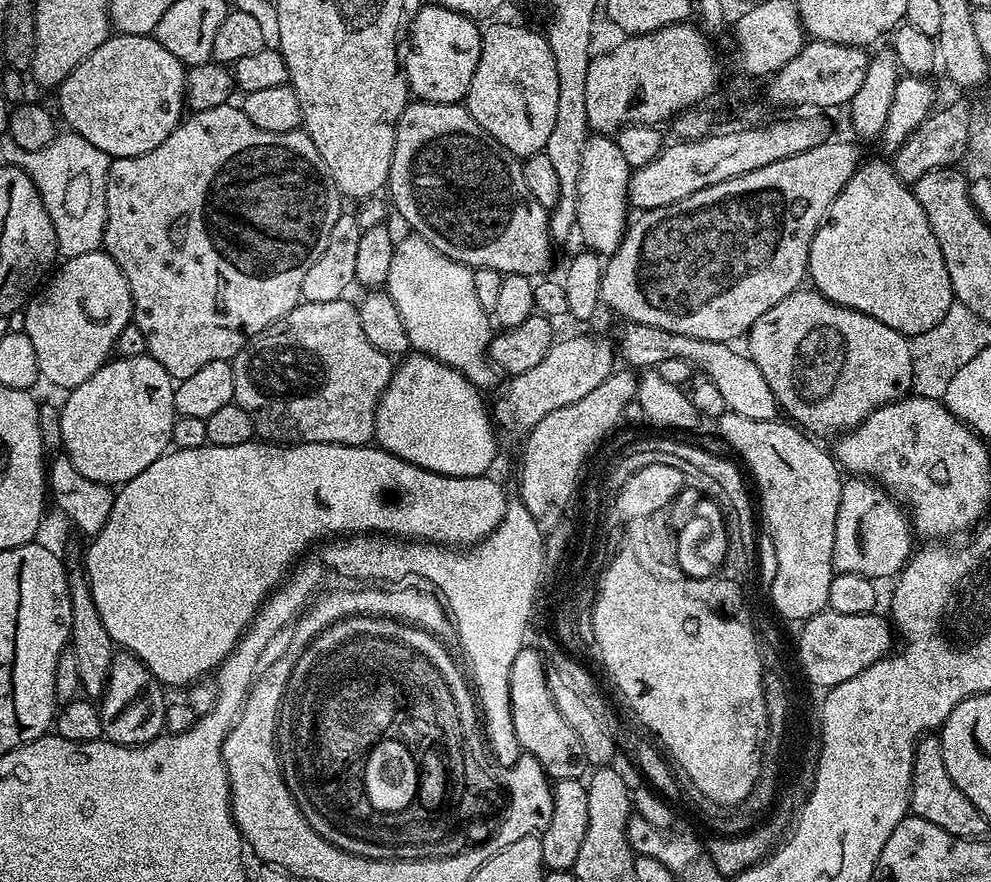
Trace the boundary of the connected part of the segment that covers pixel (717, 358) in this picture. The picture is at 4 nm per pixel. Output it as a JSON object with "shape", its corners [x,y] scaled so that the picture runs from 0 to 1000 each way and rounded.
{"shape":[[[637,365],[629,368],[631,372],[626,376],[626,395],[624,390],[624,404],[631,408],[639,418],[658,420],[668,410],[673,408],[690,408],[697,413],[699,418],[708,421],[714,425],[716,434],[723,439],[723,444],[727,448],[727,454],[732,459],[734,466],[741,469],[749,469],[749,474],[761,474],[762,476],[782,476],[785,472],[785,459],[773,429],[769,429],[769,420],[759,408],[759,405],[750,398],[742,399],[742,393],[736,392],[732,388],[716,388],[715,385],[705,385],[696,383],[692,379],[680,379],[676,374],[668,374],[664,370],[652,370],[651,367],[640,367]]]}

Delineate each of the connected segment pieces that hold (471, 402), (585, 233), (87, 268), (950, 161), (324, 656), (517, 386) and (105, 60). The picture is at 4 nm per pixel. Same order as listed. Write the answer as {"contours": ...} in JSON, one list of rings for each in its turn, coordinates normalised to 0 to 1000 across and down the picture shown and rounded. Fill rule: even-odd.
{"contours":[[[[412,401],[407,405],[399,414],[394,433],[390,438],[390,442],[383,448],[383,455],[379,461],[379,493],[378,502],[382,507],[387,508],[394,515],[398,515],[402,519],[406,519],[410,524],[414,524],[418,528],[426,528],[435,535],[441,535],[447,540],[487,540],[493,534],[492,529],[501,522],[501,490],[496,486],[498,482],[497,473],[494,471],[494,463],[488,459],[485,441],[479,440],[473,431],[471,431],[465,422],[460,417],[450,415],[446,410],[442,410],[438,406],[427,401]]],[[[614,152],[594,153],[591,170],[587,170],[587,193],[583,196],[583,247],[581,263],[589,271],[588,280],[606,291],[613,293],[624,283],[630,273],[630,264],[636,253],[636,232],[634,229],[634,205],[636,192],[632,179],[628,179],[628,170],[624,170],[621,158]]],[[[104,283],[70,290],[64,298],[23,350],[24,378],[34,391],[41,427],[57,440],[72,442],[109,412],[119,379],[134,366],[133,334],[119,297]]],[[[957,118],[950,127],[941,126],[935,132],[930,141],[928,141],[916,155],[907,160],[908,169],[904,172],[904,178],[899,178],[898,185],[904,192],[904,200],[907,204],[917,211],[923,210],[926,202],[930,202],[930,197],[934,197],[938,193],[947,193],[948,190],[959,190],[974,180],[977,170],[977,152],[983,144],[982,128],[977,128],[977,122],[973,118]]],[[[372,696],[372,697],[370,697],[370,698],[361,698],[361,697],[358,697],[358,698],[348,698],[348,700],[346,700],[346,701],[340,701],[340,703],[338,703],[338,704],[337,704],[337,706],[336,706],[336,707],[333,707],[333,709],[331,709],[331,711],[330,711],[330,712],[326,712],[326,713],[325,713],[325,715],[323,715],[323,718],[321,718],[321,720],[320,720],[320,721],[319,721],[319,722],[317,722],[317,723],[316,723],[316,726],[314,726],[314,727],[313,727],[313,729],[311,729],[311,730],[310,730],[310,731],[309,731],[309,734],[308,734],[308,735],[307,735],[307,736],[306,736],[306,738],[304,738],[304,739],[307,739],[307,740],[305,740],[305,741],[304,741],[304,744],[303,744],[303,745],[301,745],[301,746],[300,746],[300,745],[298,745],[298,748],[297,748],[297,752],[296,752],[296,754],[295,754],[295,762],[294,762],[294,763],[293,763],[293,765],[292,765],[292,766],[291,766],[291,776],[290,776],[290,777],[289,777],[289,779],[288,779],[288,780],[287,780],[287,795],[286,795],[286,796],[285,796],[285,800],[284,800],[284,802],[283,802],[283,817],[282,817],[282,819],[280,819],[280,820],[279,820],[279,846],[280,846],[280,849],[281,849],[281,856],[282,856],[282,859],[283,859],[283,871],[284,871],[284,872],[285,872],[285,873],[286,873],[286,874],[287,874],[287,885],[288,885],[288,887],[289,887],[289,891],[290,891],[290,892],[291,892],[291,895],[292,895],[292,896],[293,896],[293,900],[294,900],[294,901],[295,901],[295,904],[296,904],[296,905],[297,905],[297,909],[298,909],[298,910],[299,910],[299,913],[300,913],[300,914],[301,914],[301,918],[302,918],[302,920],[303,920],[303,922],[304,922],[304,923],[305,923],[305,924],[307,924],[307,926],[308,926],[308,927],[309,927],[309,932],[313,932],[313,937],[314,937],[314,938],[315,938],[315,939],[316,939],[316,940],[317,940],[317,941],[318,941],[318,942],[319,942],[319,943],[320,943],[320,944],[321,944],[321,946],[322,946],[322,947],[323,947],[323,948],[324,948],[324,949],[325,949],[325,950],[329,950],[329,955],[333,955],[333,956],[334,956],[334,957],[336,957],[336,958],[337,958],[337,959],[341,959],[341,960],[342,960],[342,961],[344,961],[344,963],[345,963],[345,964],[349,964],[349,965],[350,965],[350,966],[352,966],[352,967],[353,967],[353,968],[361,968],[361,969],[362,969],[362,971],[368,971],[368,972],[369,972],[369,973],[373,973],[373,974],[374,974],[374,975],[425,975],[425,974],[426,974],[426,973],[434,973],[434,972],[435,972],[435,971],[457,971],[457,969],[458,969],[458,967],[460,967],[460,966],[465,966],[465,965],[466,965],[466,963],[468,963],[468,960],[470,960],[470,958],[471,958],[471,957],[472,957],[472,956],[473,956],[473,952],[472,952],[472,938],[474,938],[474,937],[475,937],[475,934],[476,934],[476,933],[478,933],[478,932],[479,932],[479,930],[480,930],[480,929],[482,929],[482,927],[483,927],[483,925],[492,925],[492,924],[494,924],[494,923],[495,923],[495,921],[496,921],[496,920],[498,920],[498,918],[499,918],[499,916],[501,916],[501,915],[503,915],[503,916],[502,916],[502,917],[504,917],[504,916],[505,916],[505,915],[506,915],[506,912],[507,912],[507,893],[506,893],[506,890],[505,890],[505,889],[504,889],[504,888],[503,888],[503,884],[466,884],[466,875],[468,875],[468,878],[480,878],[480,880],[488,880],[488,878],[490,878],[490,880],[492,880],[492,879],[494,879],[494,878],[502,878],[502,875],[503,875],[503,871],[502,871],[502,867],[501,867],[501,866],[499,866],[499,865],[498,865],[498,862],[497,862],[497,858],[496,858],[496,857],[495,857],[495,856],[494,856],[494,849],[493,849],[493,847],[492,847],[492,845],[491,845],[491,842],[490,842],[490,836],[489,836],[489,833],[488,833],[488,831],[487,831],[487,829],[486,829],[486,813],[485,813],[485,811],[484,811],[484,808],[483,808],[483,806],[482,806],[482,795],[481,795],[481,793],[480,793],[480,790],[479,790],[479,788],[478,788],[478,785],[477,785],[477,781],[476,781],[476,780],[475,780],[475,779],[474,779],[474,776],[473,776],[473,772],[472,772],[472,771],[471,771],[471,770],[470,770],[470,766],[469,766],[469,763],[468,763],[468,762],[467,762],[467,761],[466,761],[466,757],[465,757],[465,762],[466,762],[466,763],[464,763],[464,757],[463,757],[463,755],[462,755],[462,754],[460,754],[460,748],[459,748],[459,746],[458,746],[458,745],[456,745],[456,744],[455,744],[455,741],[454,741],[454,740],[452,740],[452,739],[451,739],[451,738],[452,738],[452,739],[455,739],[455,738],[453,738],[453,736],[452,736],[452,735],[451,735],[451,734],[450,734],[450,731],[449,731],[449,729],[448,729],[448,727],[446,727],[446,726],[441,726],[441,724],[440,724],[440,722],[439,722],[439,721],[436,721],[436,720],[434,720],[434,718],[433,718],[433,717],[431,717],[431,715],[430,715],[430,714],[426,714],[426,713],[425,713],[425,712],[420,712],[420,711],[418,711],[418,709],[416,709],[416,707],[409,707],[409,706],[408,706],[408,704],[407,704],[407,703],[398,703],[398,702],[396,702],[396,700],[395,700],[395,698],[381,698],[381,697],[378,697],[378,696]],[[444,821],[450,821],[450,832],[452,832],[452,834],[454,834],[454,844],[456,844],[456,873],[458,873],[458,878],[460,878],[460,875],[462,875],[462,878],[460,878],[460,880],[458,880],[458,884],[456,884],[456,896],[458,896],[458,898],[460,898],[460,912],[458,912],[458,909],[456,909],[456,907],[454,907],[454,905],[450,905],[450,902],[422,902],[422,898],[424,898],[424,896],[422,896],[422,893],[424,893],[424,891],[428,891],[428,887],[426,887],[426,882],[424,882],[424,864],[422,864],[422,857],[420,857],[420,855],[426,855],[426,853],[424,853],[424,850],[428,850],[428,839],[444,839]]],[[[577,381],[574,385],[562,384],[557,391],[557,396],[543,410],[543,415],[531,420],[531,424],[523,424],[516,427],[513,435],[513,454],[505,454],[498,458],[498,472],[511,484],[521,484],[525,492],[531,492],[555,465],[563,460],[575,460],[575,456],[583,456],[583,451],[588,451],[590,447],[595,447],[595,442],[600,442],[612,433],[612,429],[620,421],[618,414],[620,408],[620,395],[609,385],[604,385],[601,381]]],[[[120,39],[110,40],[107,48],[103,48],[103,52],[99,52],[99,57],[95,57],[95,61],[91,61],[79,75],[75,75],[72,84],[59,96],[59,105],[61,104],[61,127],[65,130],[65,136],[70,146],[78,150],[83,156],[87,156],[87,161],[91,161],[95,166],[99,166],[99,170],[103,170],[110,179],[119,177],[138,177],[139,175],[147,175],[151,170],[155,170],[155,166],[163,166],[163,161],[168,161],[170,153],[182,142],[184,133],[188,127],[186,117],[186,84],[188,74],[180,66],[176,66],[176,61],[172,61],[172,57],[168,57],[168,52],[163,52],[153,41],[122,41]]]]}

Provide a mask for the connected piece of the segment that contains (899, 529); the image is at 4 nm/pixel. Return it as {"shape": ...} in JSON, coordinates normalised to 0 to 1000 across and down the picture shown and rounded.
{"shape":[[[856,542],[850,548],[846,583],[842,592],[842,633],[844,649],[870,651],[882,660],[908,652],[921,625],[922,600],[918,586],[903,565],[876,542]]]}

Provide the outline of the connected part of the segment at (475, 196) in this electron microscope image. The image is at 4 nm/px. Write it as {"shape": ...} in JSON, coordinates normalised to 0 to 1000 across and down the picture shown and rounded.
{"shape":[[[413,117],[400,141],[398,175],[390,218],[396,221],[395,235],[413,254],[415,262],[434,279],[446,283],[454,293],[473,304],[493,304],[514,313],[544,314],[557,295],[559,273],[553,263],[554,237],[548,236],[531,212],[527,202],[527,186],[472,127],[467,117]]]}

